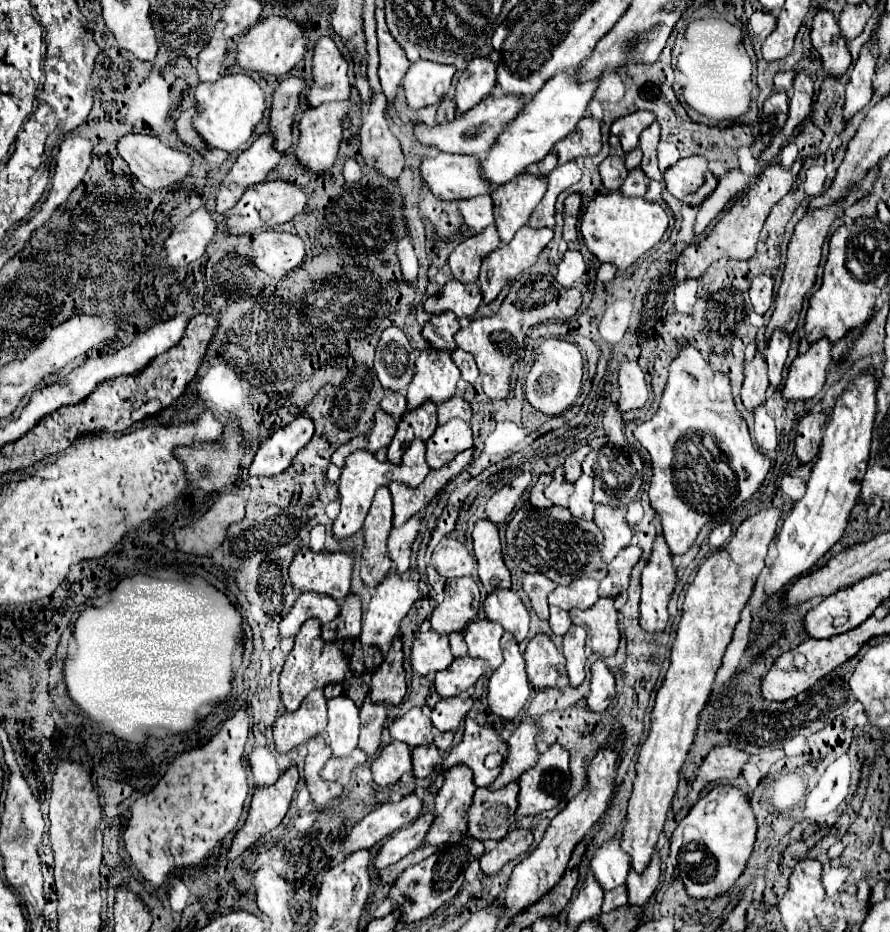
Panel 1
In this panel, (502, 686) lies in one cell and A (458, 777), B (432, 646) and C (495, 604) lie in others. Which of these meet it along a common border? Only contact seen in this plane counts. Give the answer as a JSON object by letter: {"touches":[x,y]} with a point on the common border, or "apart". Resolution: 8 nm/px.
{"A":"apart","B":"apart","C":{"touches":[512,634]}}

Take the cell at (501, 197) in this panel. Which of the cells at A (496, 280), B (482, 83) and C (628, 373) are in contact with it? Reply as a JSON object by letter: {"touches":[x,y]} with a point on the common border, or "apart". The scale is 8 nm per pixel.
{"A":{"touches":[514,235]},"B":"apart","C":"apart"}

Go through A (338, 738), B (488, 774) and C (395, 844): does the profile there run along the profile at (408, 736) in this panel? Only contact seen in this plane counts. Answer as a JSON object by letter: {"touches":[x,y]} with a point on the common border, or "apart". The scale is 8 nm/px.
{"A":"apart","B":"apart","C":"apart"}

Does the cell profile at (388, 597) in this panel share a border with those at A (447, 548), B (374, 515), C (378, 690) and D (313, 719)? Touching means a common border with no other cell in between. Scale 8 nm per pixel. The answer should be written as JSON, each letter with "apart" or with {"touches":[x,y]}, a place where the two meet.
{"A":"apart","B":{"touches":[383,579]},"C":{"touches":[390,645]},"D":"apart"}

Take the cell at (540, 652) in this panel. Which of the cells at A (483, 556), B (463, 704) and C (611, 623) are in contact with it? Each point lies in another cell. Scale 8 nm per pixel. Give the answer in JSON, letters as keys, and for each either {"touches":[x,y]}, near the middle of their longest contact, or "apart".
{"A":"apart","B":"apart","C":"apart"}

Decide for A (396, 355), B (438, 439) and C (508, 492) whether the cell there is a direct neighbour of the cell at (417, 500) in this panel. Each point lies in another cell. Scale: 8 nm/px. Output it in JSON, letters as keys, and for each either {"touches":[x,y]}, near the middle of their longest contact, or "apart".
{"A":"apart","B":{"touches":[440,467]},"C":"apart"}

